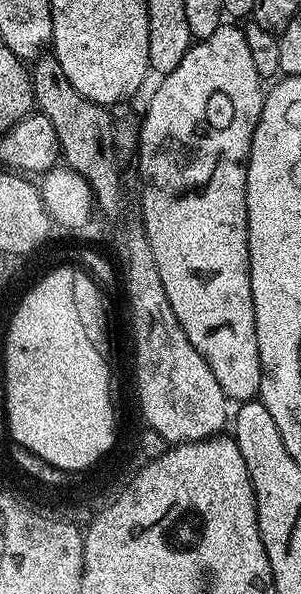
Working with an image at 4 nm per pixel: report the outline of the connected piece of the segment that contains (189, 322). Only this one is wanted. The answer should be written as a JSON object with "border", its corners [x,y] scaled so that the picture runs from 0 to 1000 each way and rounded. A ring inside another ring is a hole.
{"border":[[[738,39],[714,59],[658,67],[631,76],[621,93],[608,93],[608,106],[581,113],[581,120],[545,125],[532,131],[535,145],[508,157],[495,178],[482,184],[482,199],[468,204],[468,224],[449,231],[449,259],[455,258],[455,291],[468,296],[468,365],[465,377],[482,380],[482,399],[502,409],[502,429],[515,429],[515,443],[528,449],[528,470],[542,470],[542,490],[555,490],[555,510],[568,510],[568,524],[581,524],[581,537],[595,537],[595,551],[635,571],[635,584],[674,598],[688,618],[701,618],[701,631],[728,638],[728,652],[741,652],[751,670],[764,677],[797,678],[837,675],[867,658],[867,606],[860,604],[860,577],[847,557],[847,517],[841,515],[841,485],[834,483],[834,456],[827,455],[827,377],[821,375],[821,281],[834,234],[847,214],[867,199],[867,182],[880,172],[880,157],[867,143],[874,131],[847,120],[847,104],[834,101],[834,84],[821,79],[811,47],[787,49],[774,39]]]}

